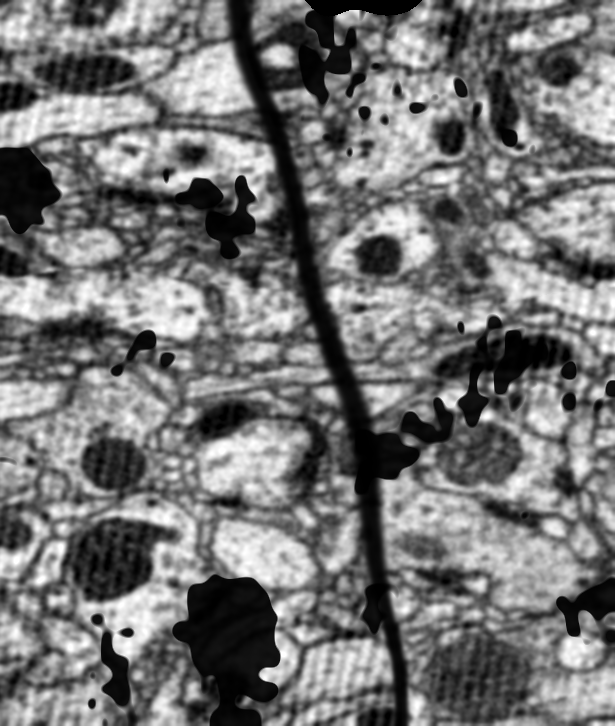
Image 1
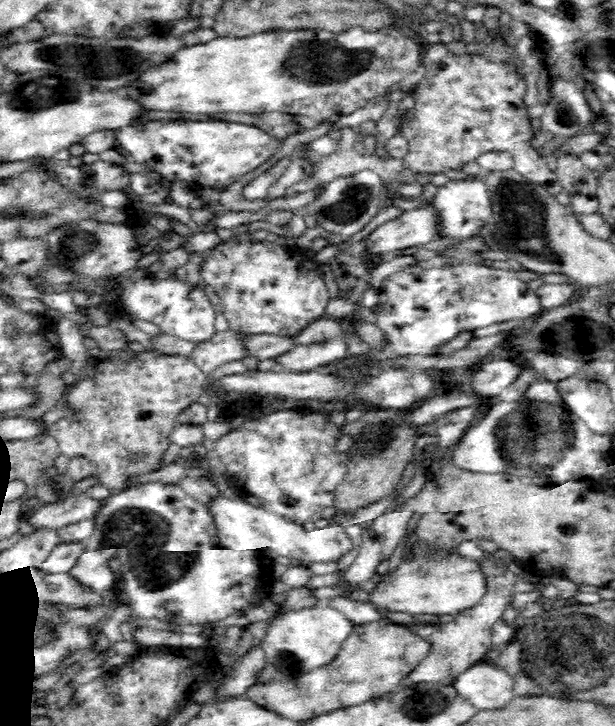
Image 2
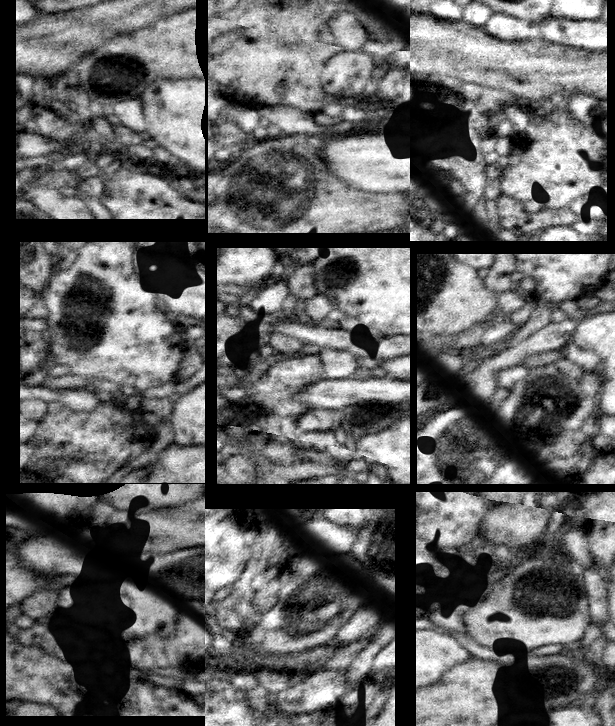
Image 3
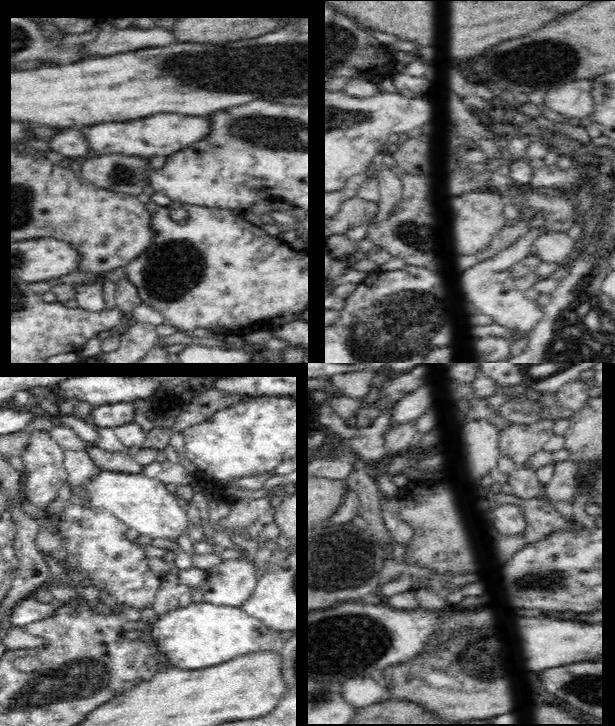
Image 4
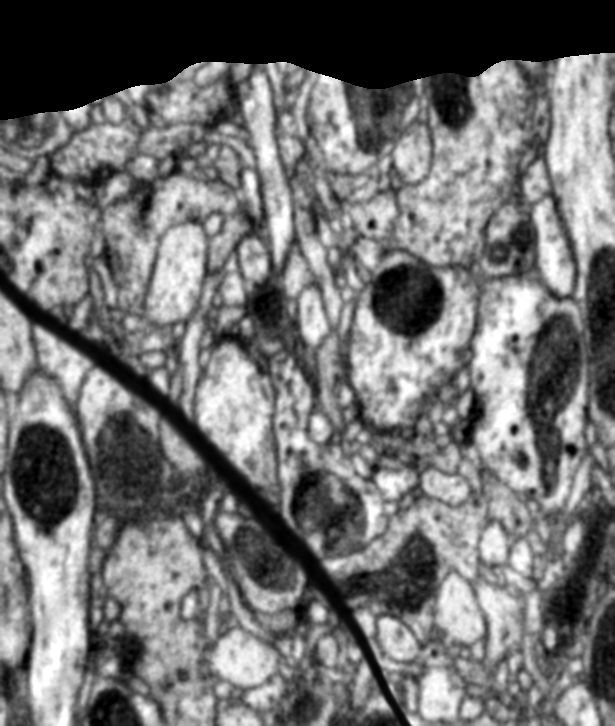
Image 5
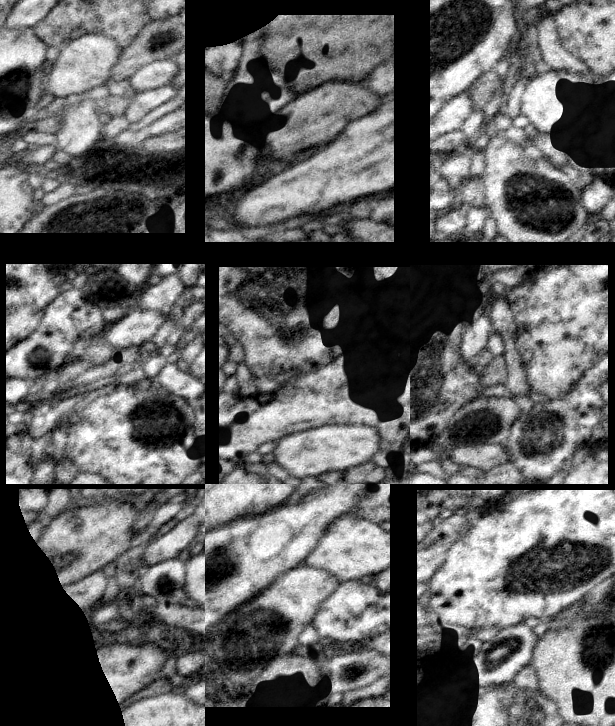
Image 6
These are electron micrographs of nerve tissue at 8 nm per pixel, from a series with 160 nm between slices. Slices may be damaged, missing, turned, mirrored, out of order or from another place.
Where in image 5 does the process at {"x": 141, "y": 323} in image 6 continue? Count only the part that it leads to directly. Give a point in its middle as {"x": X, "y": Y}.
{"x": 312, "y": 322}

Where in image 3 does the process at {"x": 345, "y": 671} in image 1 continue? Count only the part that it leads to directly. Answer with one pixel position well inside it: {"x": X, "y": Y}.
{"x": 472, "y": 697}

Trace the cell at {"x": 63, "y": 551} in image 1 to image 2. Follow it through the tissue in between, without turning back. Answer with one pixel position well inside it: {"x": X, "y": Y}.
{"x": 91, "y": 569}

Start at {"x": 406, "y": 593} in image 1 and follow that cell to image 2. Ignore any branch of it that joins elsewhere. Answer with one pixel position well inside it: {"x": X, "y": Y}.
{"x": 427, "y": 581}

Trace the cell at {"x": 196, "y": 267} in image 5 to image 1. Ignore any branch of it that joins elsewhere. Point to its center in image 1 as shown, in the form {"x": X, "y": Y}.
{"x": 260, "y": 555}

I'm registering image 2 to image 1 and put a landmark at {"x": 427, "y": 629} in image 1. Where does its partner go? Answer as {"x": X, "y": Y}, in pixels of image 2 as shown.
{"x": 519, "y": 604}

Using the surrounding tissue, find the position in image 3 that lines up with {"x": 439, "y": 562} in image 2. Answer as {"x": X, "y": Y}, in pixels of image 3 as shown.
{"x": 557, "y": 593}

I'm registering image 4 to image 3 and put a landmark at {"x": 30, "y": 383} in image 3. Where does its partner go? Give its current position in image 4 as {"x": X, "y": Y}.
{"x": 15, "y": 608}

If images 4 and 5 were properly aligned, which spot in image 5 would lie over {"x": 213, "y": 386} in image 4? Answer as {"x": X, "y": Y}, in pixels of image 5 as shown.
{"x": 285, "y": 374}

